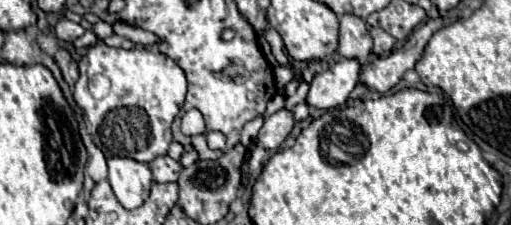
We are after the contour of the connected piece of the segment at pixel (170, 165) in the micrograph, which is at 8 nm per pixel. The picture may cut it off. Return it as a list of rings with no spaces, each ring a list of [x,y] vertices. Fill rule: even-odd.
[[[167,154],[155,158],[149,164],[149,168],[153,172],[155,182],[177,182],[177,178],[179,178],[179,174],[183,170],[183,166],[177,160],[173,160],[171,156],[167,156]]]

